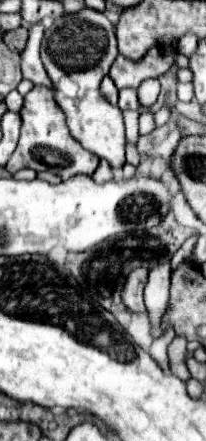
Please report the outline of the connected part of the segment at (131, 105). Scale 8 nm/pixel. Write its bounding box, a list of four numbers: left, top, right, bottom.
[118,88,138,110]

